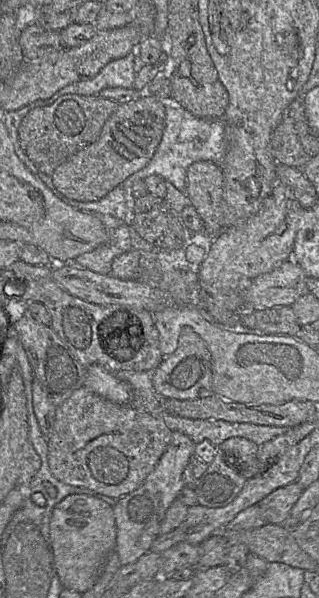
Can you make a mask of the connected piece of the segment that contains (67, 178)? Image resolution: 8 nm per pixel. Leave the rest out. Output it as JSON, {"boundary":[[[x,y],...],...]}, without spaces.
{"boundary":[[[147,92],[134,101],[118,104],[95,142],[60,164],[51,175],[56,189],[69,199],[93,202],[106,196],[153,157],[165,127],[165,101]]]}

